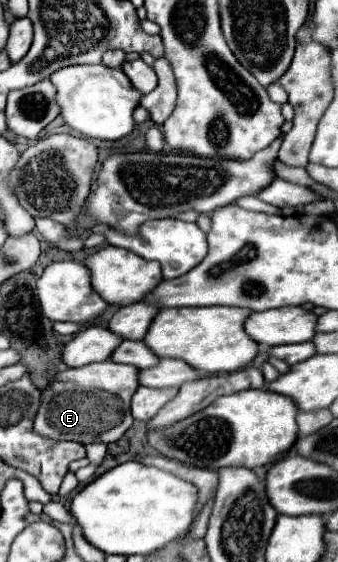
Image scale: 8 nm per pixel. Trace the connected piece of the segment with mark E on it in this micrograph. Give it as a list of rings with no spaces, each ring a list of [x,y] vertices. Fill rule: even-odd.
[[[103,361],[103,363],[85,365],[85,367],[79,367],[79,369],[63,369],[41,391],[41,405],[39,405],[37,415],[35,415],[33,431],[39,433],[41,437],[53,439],[53,441],[75,441],[75,443],[81,443],[81,445],[115,443],[133,425],[129,403],[131,403],[131,395],[133,395],[133,391],[137,391],[137,387],[139,387],[137,369],[129,367],[129,365]]]

